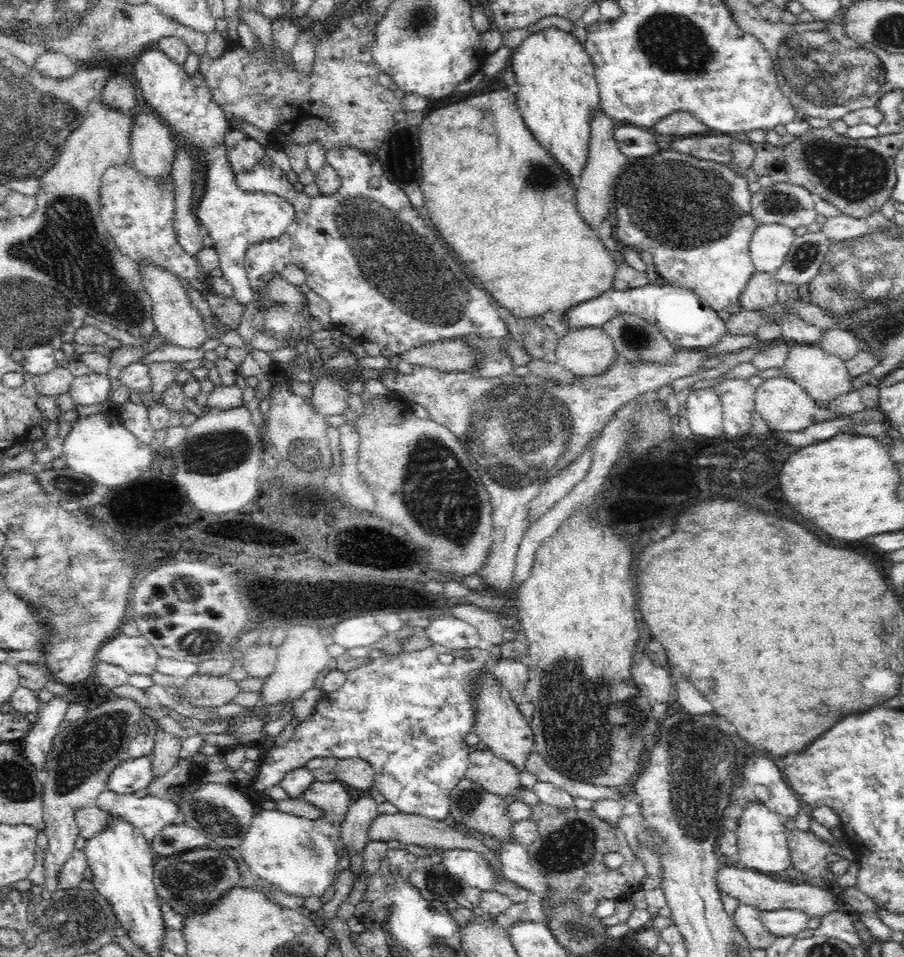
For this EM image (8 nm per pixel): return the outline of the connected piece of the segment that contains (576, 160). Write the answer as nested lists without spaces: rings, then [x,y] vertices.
[[[545,28],[534,32],[522,40],[522,44],[512,52],[508,62],[508,72],[516,76],[519,90],[515,94],[518,110],[533,138],[554,158],[556,163],[568,173],[571,185],[577,186],[587,164],[590,149],[591,122],[600,97],[598,83],[595,79],[595,68],[590,55],[572,32]]]

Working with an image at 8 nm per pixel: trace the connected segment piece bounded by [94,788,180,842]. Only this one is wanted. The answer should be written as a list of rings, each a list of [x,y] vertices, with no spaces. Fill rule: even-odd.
[[[105,788],[94,800],[98,808],[114,813],[139,828],[151,842],[158,831],[179,820],[177,803],[150,795],[118,794]]]

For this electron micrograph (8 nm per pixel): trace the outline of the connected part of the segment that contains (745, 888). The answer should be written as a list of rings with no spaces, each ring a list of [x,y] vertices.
[[[721,865],[716,873],[716,884],[720,892],[736,898],[741,904],[756,907],[761,911],[773,911],[778,909],[802,910],[808,918],[819,916],[822,918],[829,912],[842,909],[838,905],[837,896],[826,886],[818,887],[802,881],[792,881],[783,877],[774,877],[744,869],[741,866]]]

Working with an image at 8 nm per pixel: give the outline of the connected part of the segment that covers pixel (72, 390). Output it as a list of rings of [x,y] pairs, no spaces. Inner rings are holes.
[[[83,370],[77,373],[68,389],[73,401],[80,406],[92,406],[109,399],[111,380],[104,375]]]

